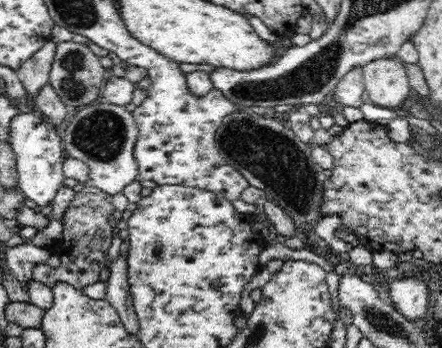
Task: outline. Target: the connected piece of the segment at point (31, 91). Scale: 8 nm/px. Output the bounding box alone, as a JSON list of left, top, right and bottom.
[17,40,56,103]

